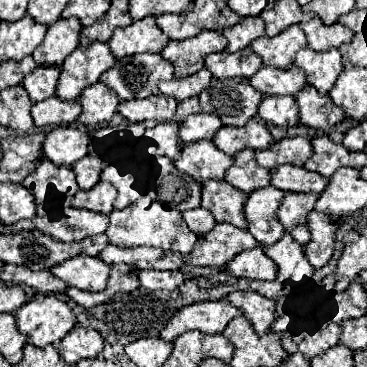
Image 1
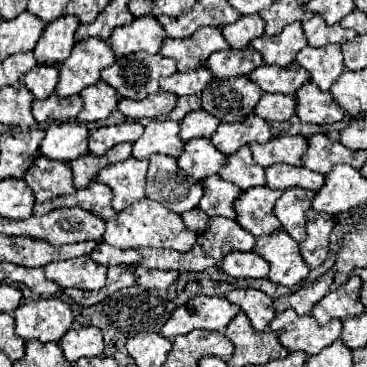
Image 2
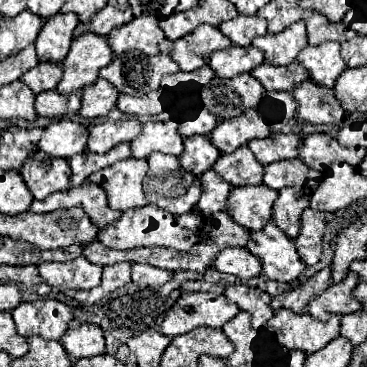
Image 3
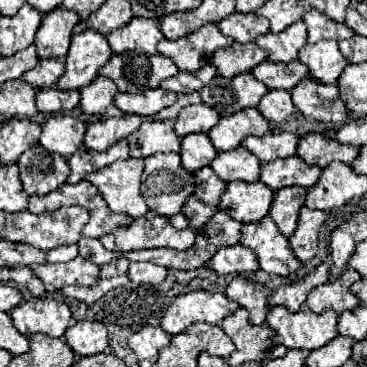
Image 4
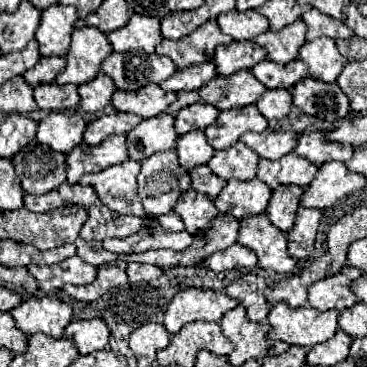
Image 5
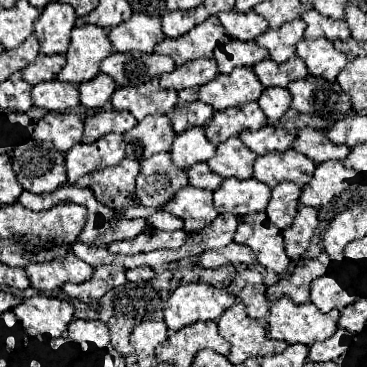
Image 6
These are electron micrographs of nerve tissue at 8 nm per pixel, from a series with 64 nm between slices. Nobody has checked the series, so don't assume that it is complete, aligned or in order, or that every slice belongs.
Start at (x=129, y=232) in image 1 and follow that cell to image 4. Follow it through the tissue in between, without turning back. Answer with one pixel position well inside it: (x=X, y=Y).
(x=151, y=232)

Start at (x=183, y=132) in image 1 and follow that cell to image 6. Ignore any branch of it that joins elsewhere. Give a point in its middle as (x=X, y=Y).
(x=183, y=117)

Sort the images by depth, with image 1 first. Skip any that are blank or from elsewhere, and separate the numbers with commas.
1, 2, 3, 4, 5, 6

